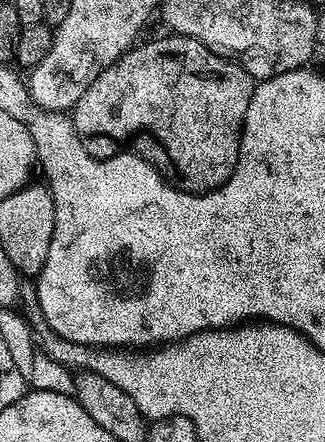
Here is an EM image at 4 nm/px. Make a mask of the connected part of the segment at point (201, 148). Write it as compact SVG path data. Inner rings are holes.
M167 35L162 37L161 40L148 40L145 44L143 42L137 43L129 48L123 56L119 56L105 72L98 74L98 78L94 78L94 82L90 82L86 94L82 94L82 98L78 98L76 107L71 109L72 125L76 128L76 133L82 142L82 146L86 146L86 150L94 158L105 160L111 156L117 156L119 152L131 150L137 156L144 157L157 172L161 174L172 172L170 183L176 188L181 188L183 192L212 192L215 188L221 188L230 178L230 174L234 174L234 170L238 166L240 136L244 132L246 110L250 110L250 98L254 94L257 81L250 75L243 64L229 58L227 55L207 48L202 41L195 40L193 36Z

